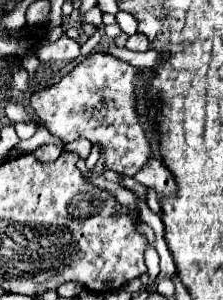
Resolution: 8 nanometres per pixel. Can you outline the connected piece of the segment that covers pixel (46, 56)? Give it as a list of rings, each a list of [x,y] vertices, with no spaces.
[[[62,35],[58,41],[46,41],[42,47],[38,47],[36,55],[42,61],[74,61],[80,55],[80,45],[76,39]]]

